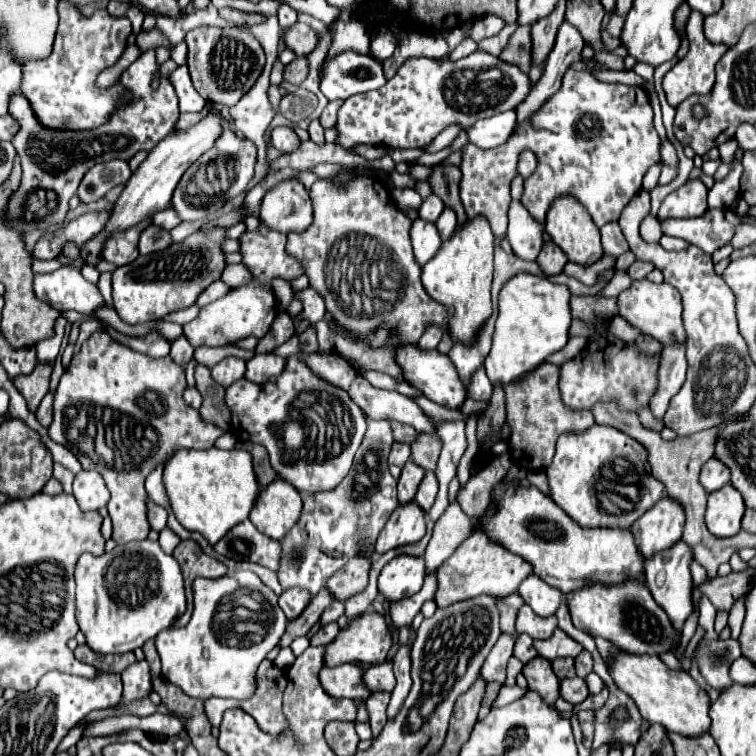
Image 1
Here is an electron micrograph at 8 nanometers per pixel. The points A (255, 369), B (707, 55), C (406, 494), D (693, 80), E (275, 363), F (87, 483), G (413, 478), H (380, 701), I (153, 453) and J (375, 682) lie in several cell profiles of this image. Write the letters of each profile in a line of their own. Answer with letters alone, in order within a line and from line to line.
A E
B D
C G
F
H
I
J

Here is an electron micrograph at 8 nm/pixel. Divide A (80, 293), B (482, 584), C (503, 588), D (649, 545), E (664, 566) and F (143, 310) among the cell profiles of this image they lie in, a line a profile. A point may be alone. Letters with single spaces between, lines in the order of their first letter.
A
B C
D
E
F

